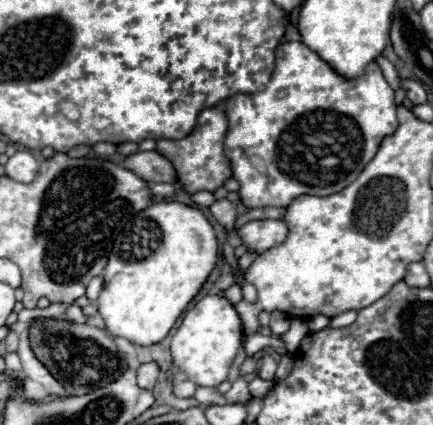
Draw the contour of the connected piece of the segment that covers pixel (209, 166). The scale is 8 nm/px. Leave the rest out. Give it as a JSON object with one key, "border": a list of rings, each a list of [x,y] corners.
{"border":[[[208,107],[200,113],[198,123],[188,137],[180,139],[180,141],[174,141],[174,139],[158,139],[156,141],[156,151],[160,151],[160,155],[164,155],[174,165],[178,181],[182,183],[182,187],[188,193],[216,191],[232,177],[230,161],[224,155],[226,129],[228,129],[226,113],[220,107]]]}

